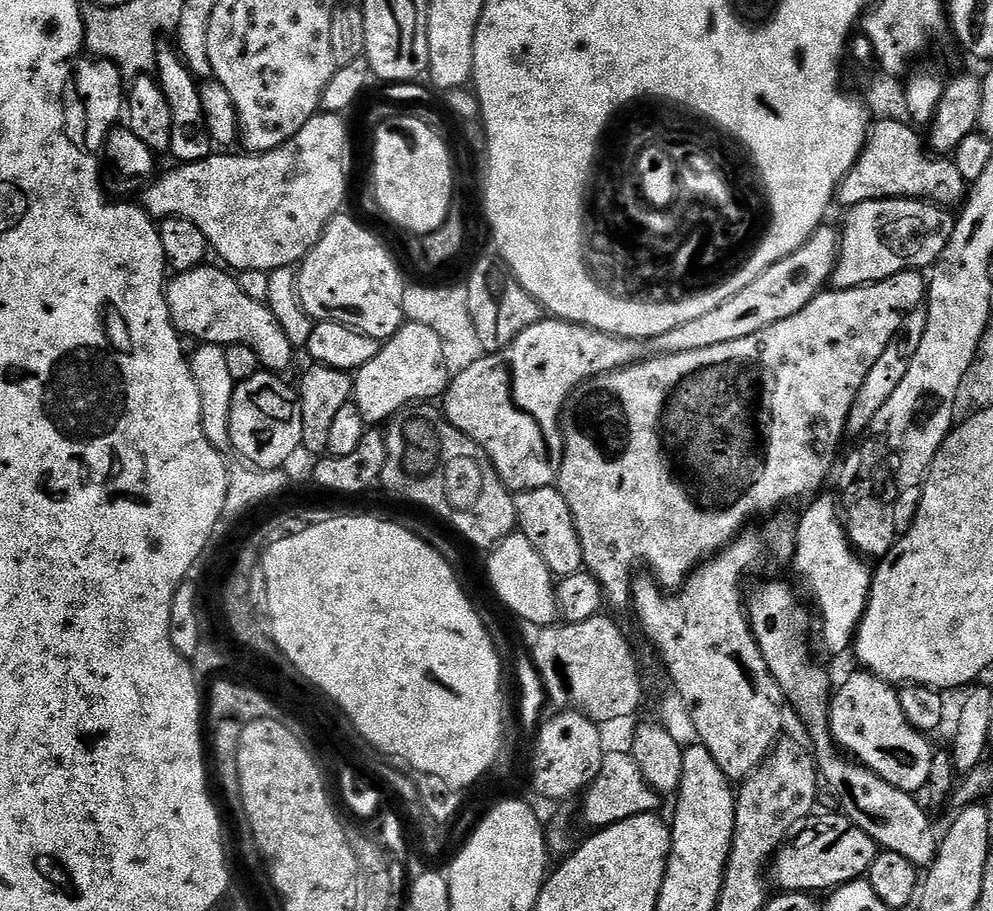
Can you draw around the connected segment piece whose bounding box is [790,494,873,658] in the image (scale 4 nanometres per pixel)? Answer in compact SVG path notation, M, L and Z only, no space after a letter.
M817 495L809 503L813 504L804 513L799 513L796 522L796 554L790 564L796 567L805 590L820 607L818 620L824 623L820 628L820 640L829 652L828 656L833 658L853 647L856 629L868 605L873 569L869 561L853 548L848 529L842 523L837 497L824 495Z

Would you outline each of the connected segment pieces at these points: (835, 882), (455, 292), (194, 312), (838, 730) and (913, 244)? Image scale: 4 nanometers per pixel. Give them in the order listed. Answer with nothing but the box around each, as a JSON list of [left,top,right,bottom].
[[774,815,878,894],[403,284,485,378],[167,267,294,374],[828,670,934,794],[830,200,956,289]]

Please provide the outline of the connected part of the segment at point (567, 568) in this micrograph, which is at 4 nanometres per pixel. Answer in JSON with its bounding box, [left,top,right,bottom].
[514,487,584,578]

